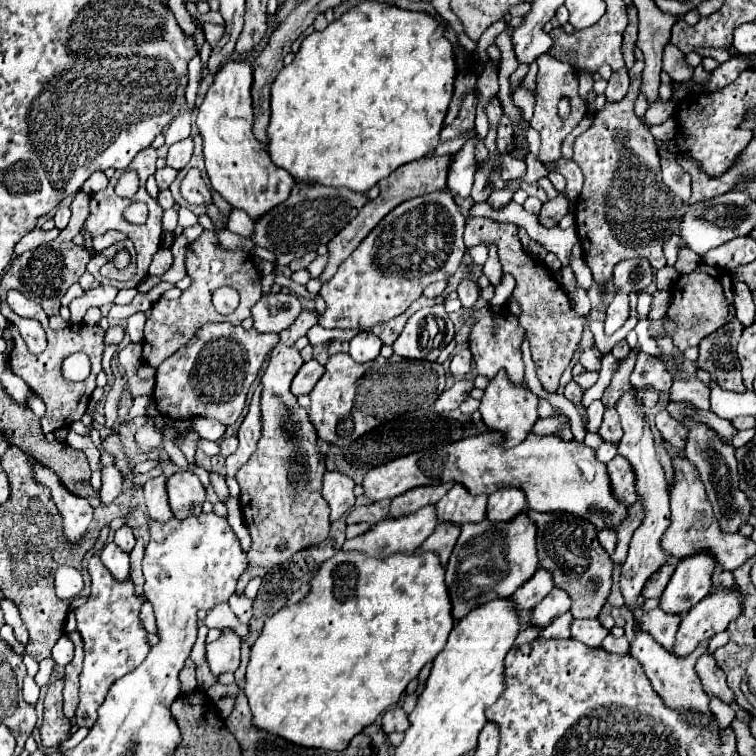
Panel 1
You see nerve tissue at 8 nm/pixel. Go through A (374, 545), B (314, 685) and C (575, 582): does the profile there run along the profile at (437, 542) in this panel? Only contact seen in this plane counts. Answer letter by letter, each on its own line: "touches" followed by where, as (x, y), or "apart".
A: touches (427, 536)
B: touches (435, 555)
C: apart

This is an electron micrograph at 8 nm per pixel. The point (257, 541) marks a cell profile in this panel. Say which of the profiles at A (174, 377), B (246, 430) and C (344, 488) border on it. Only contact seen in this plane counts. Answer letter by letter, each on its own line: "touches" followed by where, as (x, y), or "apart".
A: touches (276, 345)
B: touches (260, 432)
C: touches (324, 498)

